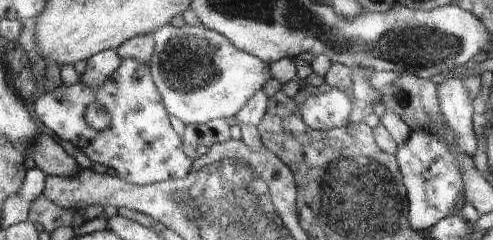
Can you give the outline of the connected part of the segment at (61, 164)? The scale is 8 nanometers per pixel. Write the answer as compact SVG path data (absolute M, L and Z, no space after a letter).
M40 130L36 142L27 152L34 158L37 167L42 168L49 176L76 176L82 170L78 160L64 150L54 134Z

